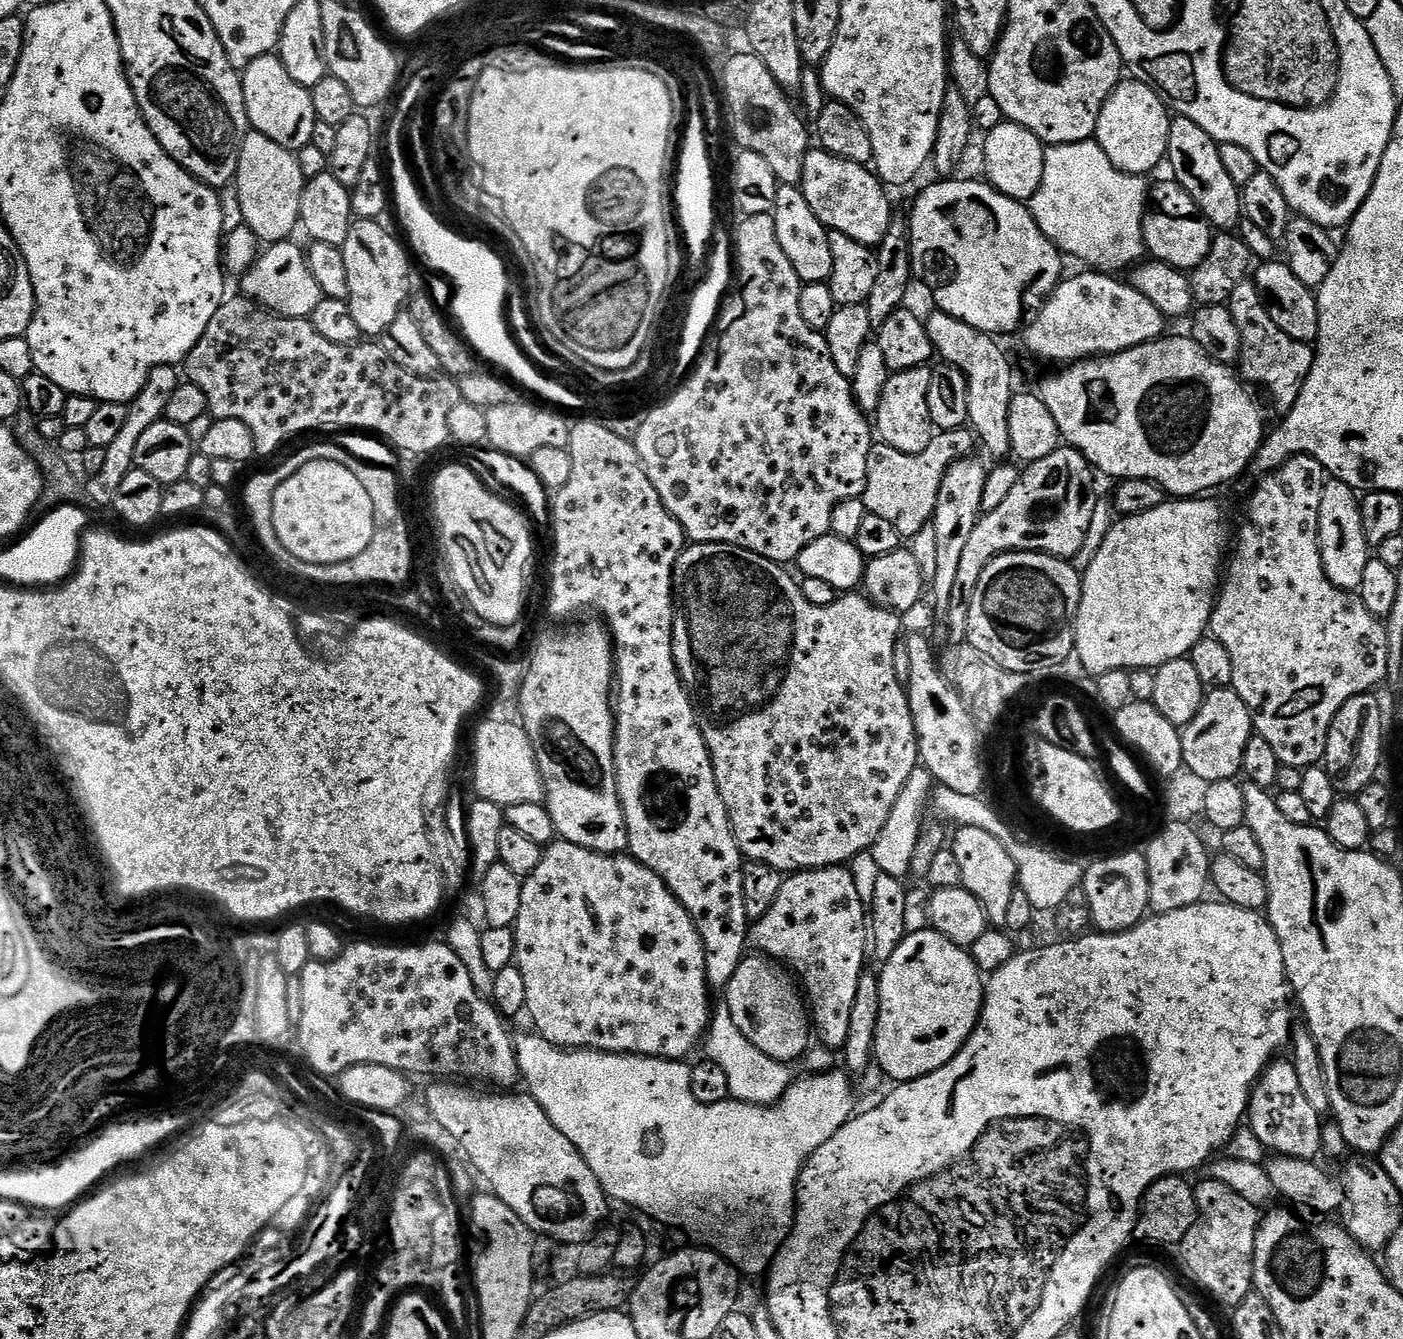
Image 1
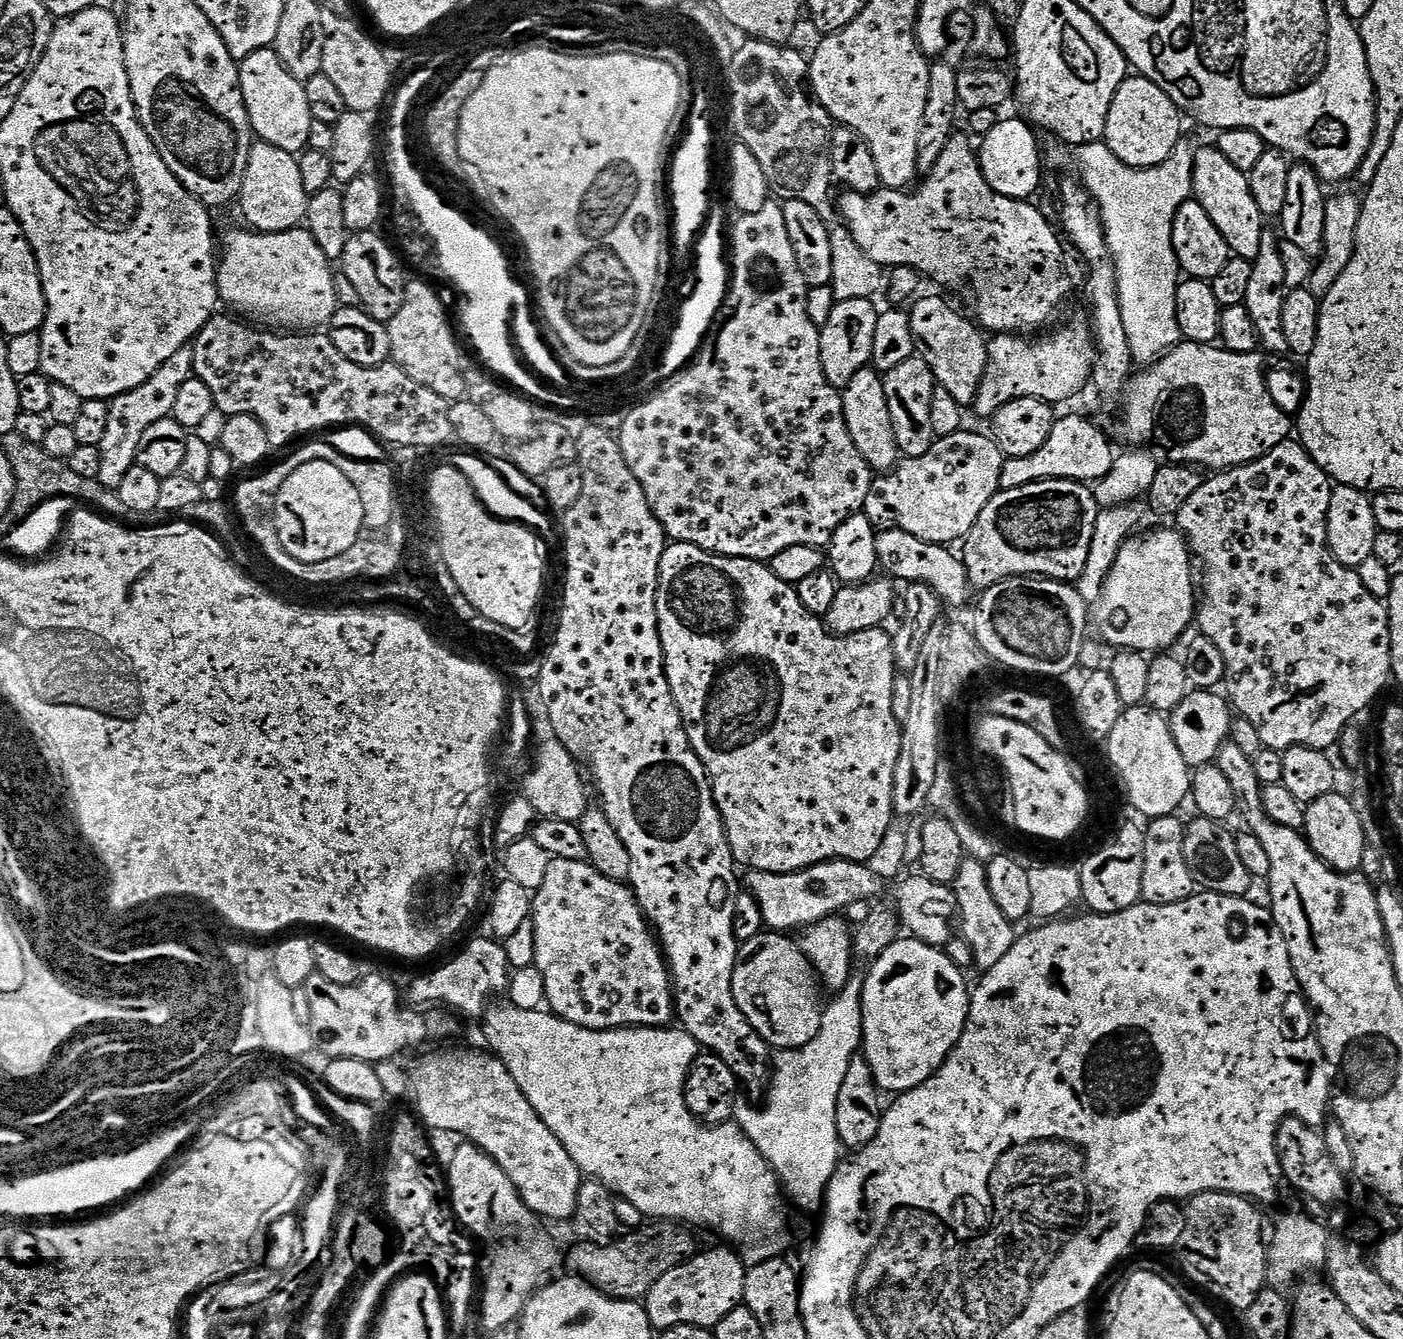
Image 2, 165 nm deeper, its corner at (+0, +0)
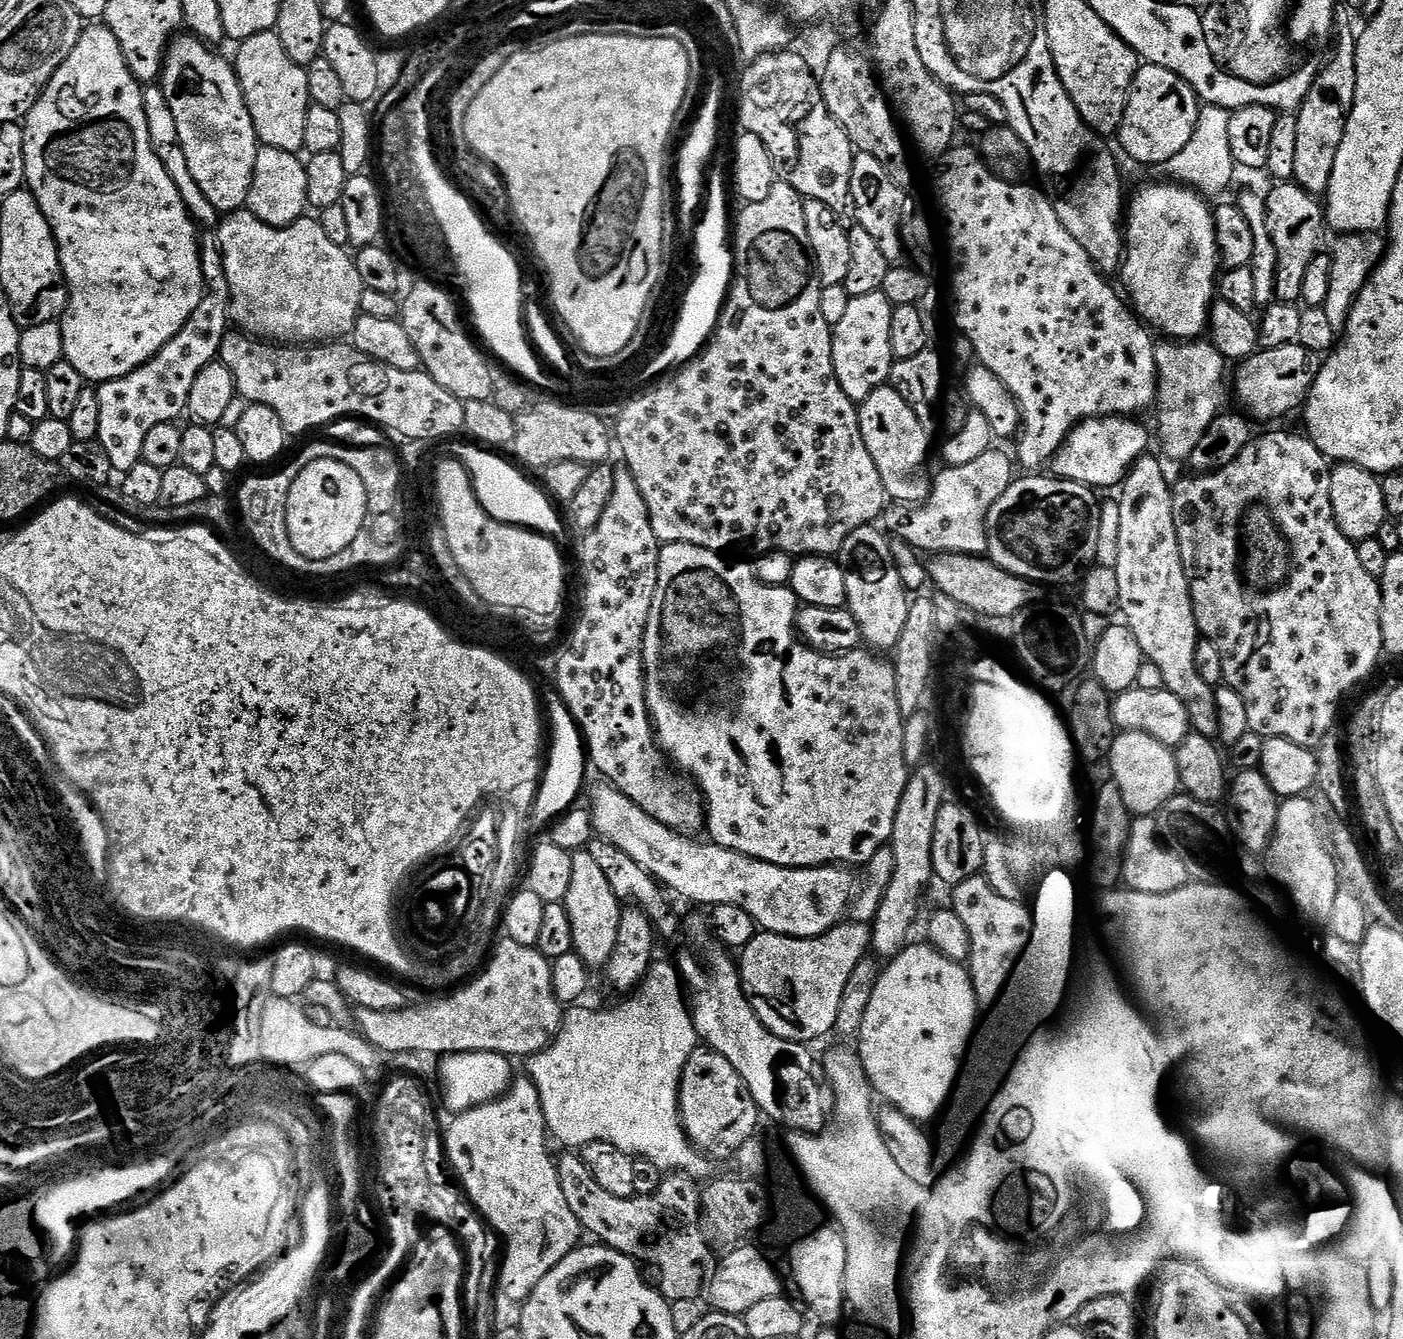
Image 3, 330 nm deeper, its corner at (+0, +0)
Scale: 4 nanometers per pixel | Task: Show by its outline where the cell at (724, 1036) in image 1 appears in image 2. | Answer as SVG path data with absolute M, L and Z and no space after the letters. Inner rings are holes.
M853 971L844 989L831 997L832 1005L823 1009L824 1017L818 1034L814 1034L806 1046L786 1048L775 1053L776 1069L773 1067L770 1072L770 1087L766 1092L769 1100L765 1108L755 1108L744 1102L736 1105L735 1124L748 1135L750 1142L754 1142L762 1158L772 1167L785 1197L804 1212L812 1212L825 1203L828 1184L842 1163L842 1145L835 1110L838 1107L838 1092L842 1090L842 1082L846 1079L846 1070L850 1070L853 1056L862 1048L862 990L865 986L865 973Z

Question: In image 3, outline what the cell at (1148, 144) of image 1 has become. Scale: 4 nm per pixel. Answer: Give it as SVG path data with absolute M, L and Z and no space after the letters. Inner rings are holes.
M1141 63L1128 95L1118 141L1130 159L1140 164L1163 166L1182 150L1182 146L1186 146L1186 142L1190 142L1200 121L1201 107L1202 101L1196 91L1181 76L1174 74L1174 70Z

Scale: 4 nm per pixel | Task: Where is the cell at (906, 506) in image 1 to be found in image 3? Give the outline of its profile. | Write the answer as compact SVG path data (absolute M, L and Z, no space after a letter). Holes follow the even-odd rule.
M989 450L982 454L982 458L968 463L967 466L947 466L941 467L941 472L935 473L934 479L931 481L928 496L924 503L911 509L912 517L908 520L908 525L904 528L902 540L912 549L919 550L921 553L939 554L942 552L953 552L954 554L964 554L966 556L983 557L988 550L988 533L986 531L986 518L990 514L990 510L994 506L994 502L998 502L998 498L1002 498L1002 494L1006 494L1006 490L1012 484L1014 473L1012 473L1012 464L1014 468L1014 460L1011 455L1008 456L1004 452L996 452L997 450Z

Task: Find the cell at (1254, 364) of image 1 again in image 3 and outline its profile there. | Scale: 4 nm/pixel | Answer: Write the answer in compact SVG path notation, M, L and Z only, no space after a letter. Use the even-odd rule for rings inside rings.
M1280 182L1275 185L1277 187L1272 193L1267 193L1266 203L1268 206L1268 233L1270 238L1274 242L1274 250L1278 250L1278 266L1280 267L1276 271L1276 295L1275 299L1281 304L1296 304L1297 301L1301 299L1303 294L1303 282L1306 279L1306 272L1310 267L1313 259L1317 256L1317 253L1321 251L1322 246L1320 246L1320 235L1326 232L1326 208L1323 203L1317 197L1313 196L1311 192L1306 191L1306 189L1300 187L1299 184L1295 182Z

